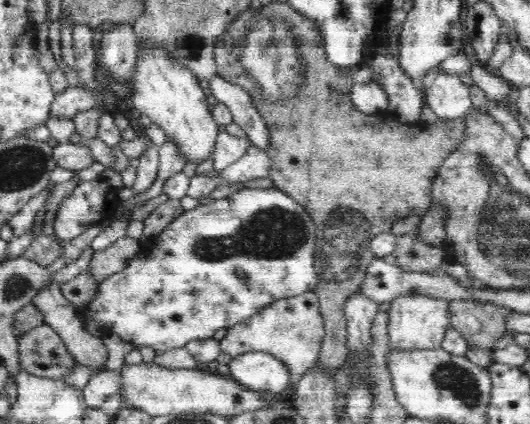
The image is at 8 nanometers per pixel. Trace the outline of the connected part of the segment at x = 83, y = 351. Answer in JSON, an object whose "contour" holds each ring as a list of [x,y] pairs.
{"contour":[[[54,280],[52,283],[46,284],[46,287],[40,289],[40,293],[34,297],[31,307],[35,307],[42,312],[44,324],[52,327],[57,332],[76,363],[85,365],[90,369],[102,369],[104,367],[104,363],[109,357],[108,344],[104,343],[102,338],[97,338],[87,332],[82,319],[77,315],[78,309],[74,308],[74,305],[71,305],[62,294],[60,283]]]}

